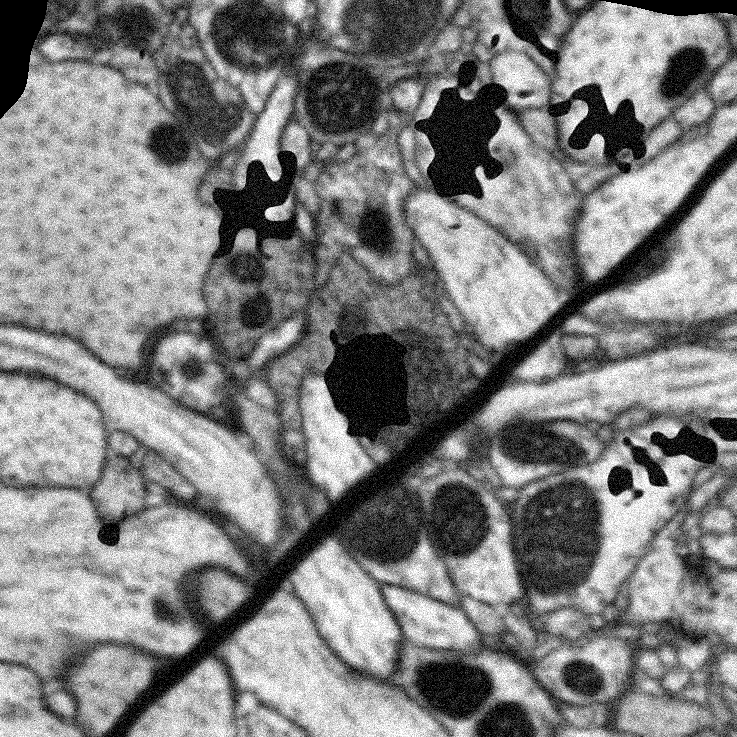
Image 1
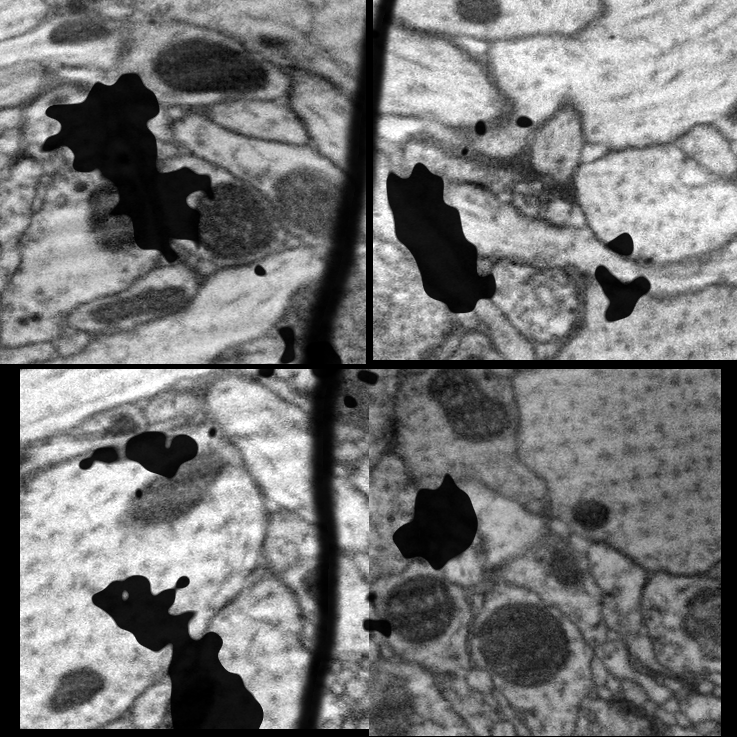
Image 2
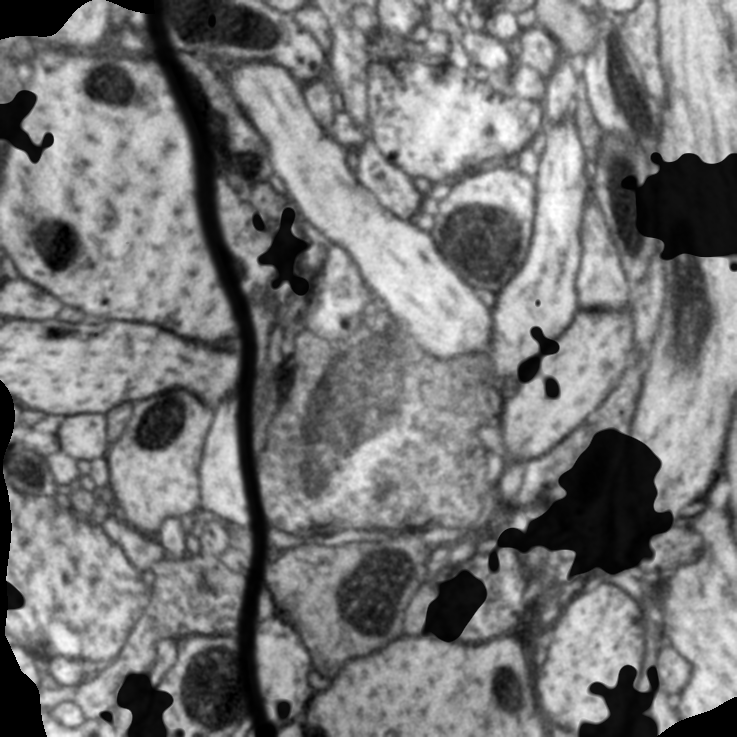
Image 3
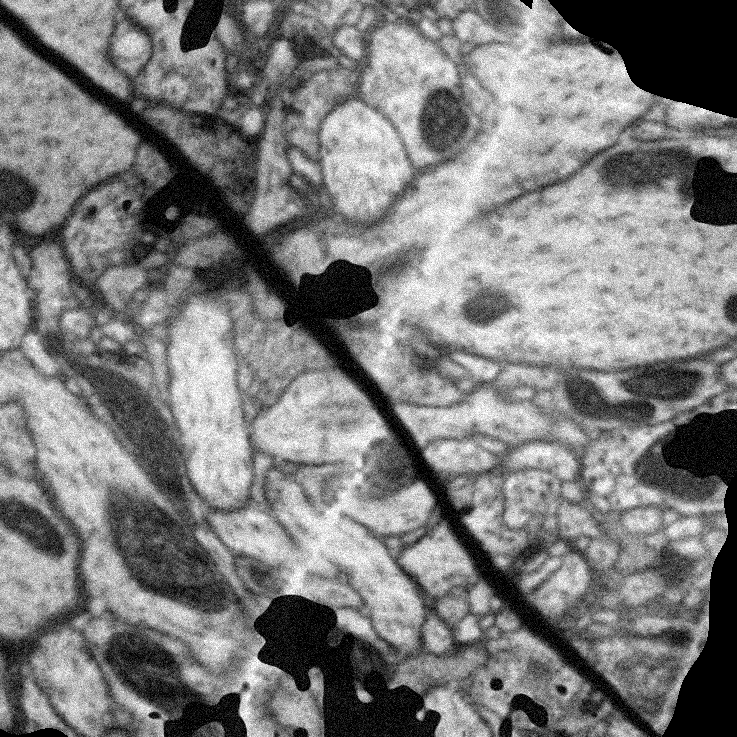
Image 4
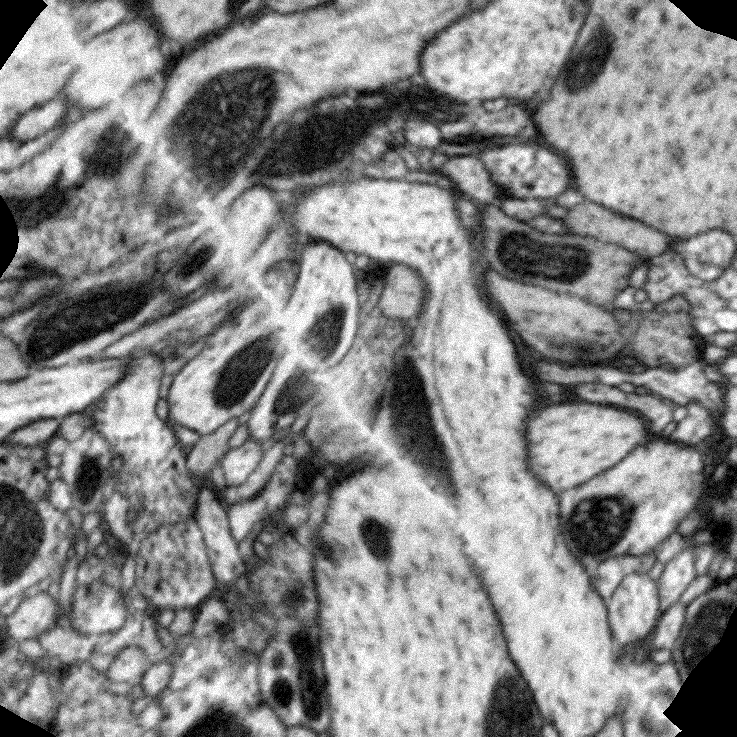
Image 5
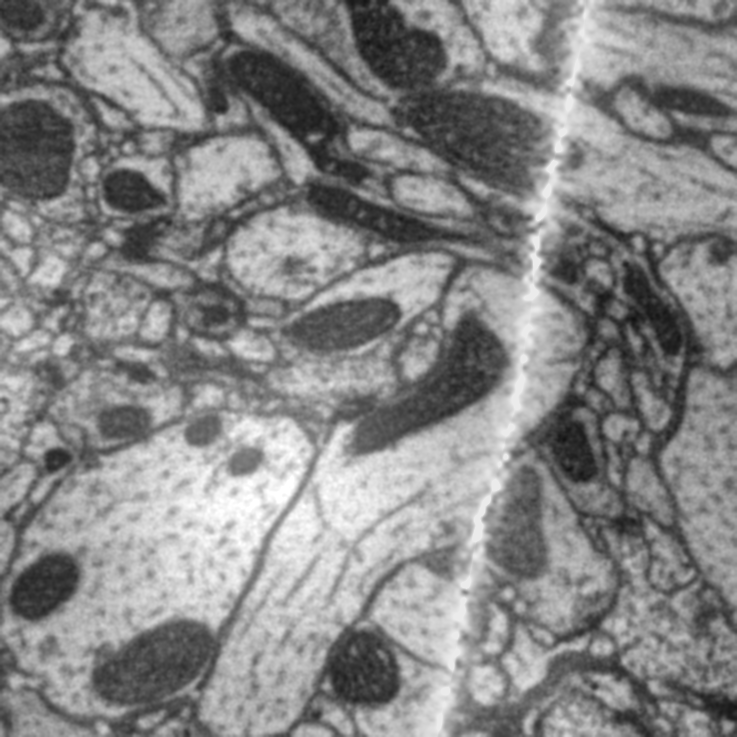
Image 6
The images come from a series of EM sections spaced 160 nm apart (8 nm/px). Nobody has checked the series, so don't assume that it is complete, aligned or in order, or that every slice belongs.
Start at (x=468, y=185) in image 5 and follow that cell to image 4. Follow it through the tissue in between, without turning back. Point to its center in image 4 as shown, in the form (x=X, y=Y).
(x=116, y=283)

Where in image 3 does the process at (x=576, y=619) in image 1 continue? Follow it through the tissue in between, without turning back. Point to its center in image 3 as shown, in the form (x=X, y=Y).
(x=529, y=84)

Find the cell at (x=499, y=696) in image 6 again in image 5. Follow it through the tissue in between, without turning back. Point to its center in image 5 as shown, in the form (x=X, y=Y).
(x=700, y=424)

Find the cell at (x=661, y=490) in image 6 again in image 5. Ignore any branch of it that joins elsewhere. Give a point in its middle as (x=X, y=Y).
(x=590, y=218)

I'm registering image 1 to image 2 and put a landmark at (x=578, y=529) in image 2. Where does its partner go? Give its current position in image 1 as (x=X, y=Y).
(x=164, y=131)

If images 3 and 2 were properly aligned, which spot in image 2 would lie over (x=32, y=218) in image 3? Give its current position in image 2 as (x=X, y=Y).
(x=62, y=688)

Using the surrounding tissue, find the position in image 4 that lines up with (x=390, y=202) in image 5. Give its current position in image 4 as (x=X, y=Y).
(x=174, y=347)

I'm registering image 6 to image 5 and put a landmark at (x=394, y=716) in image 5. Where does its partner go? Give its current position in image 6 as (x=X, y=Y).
(x=78, y=558)

